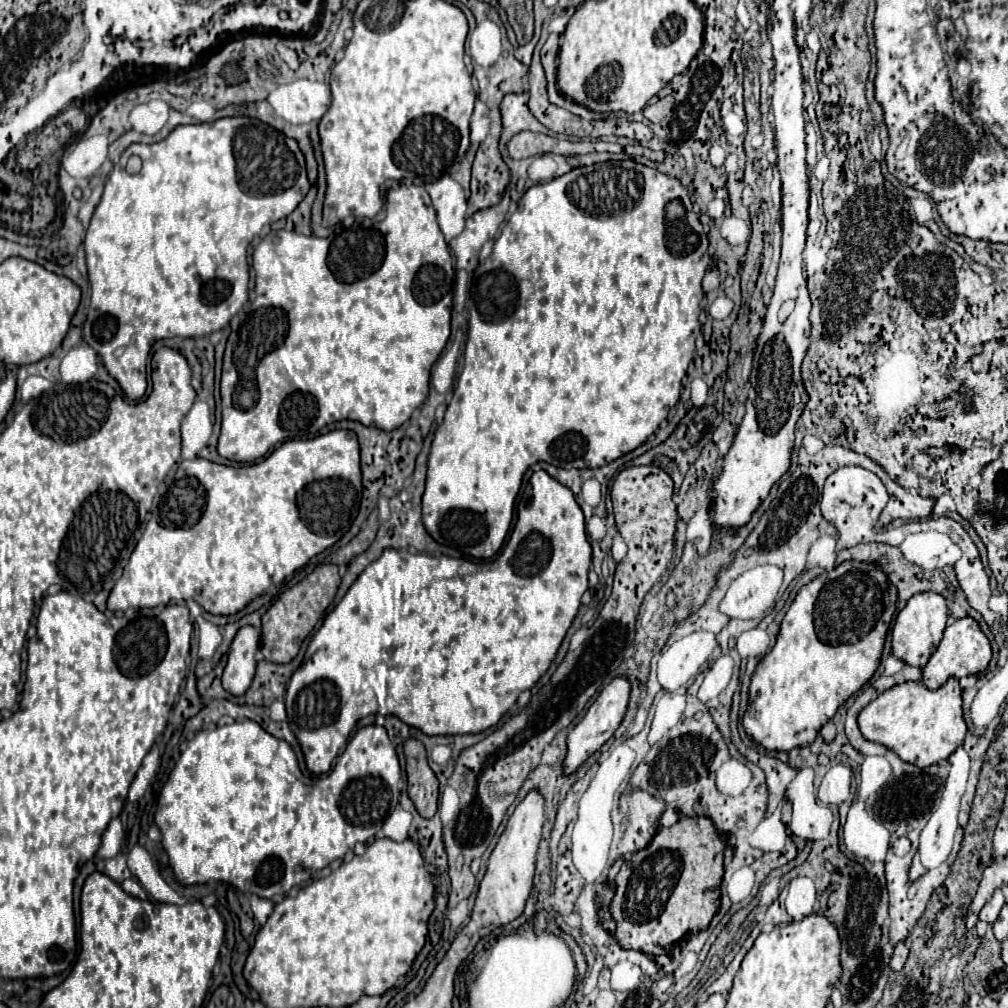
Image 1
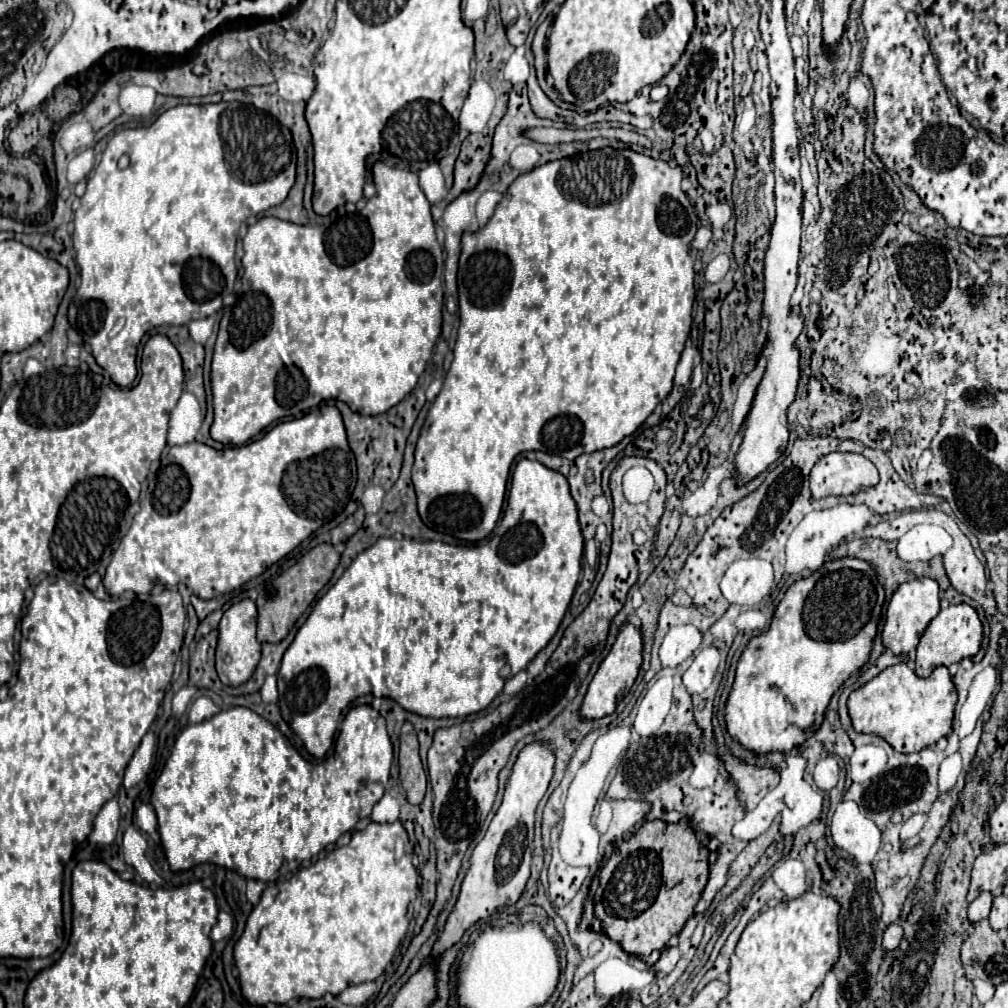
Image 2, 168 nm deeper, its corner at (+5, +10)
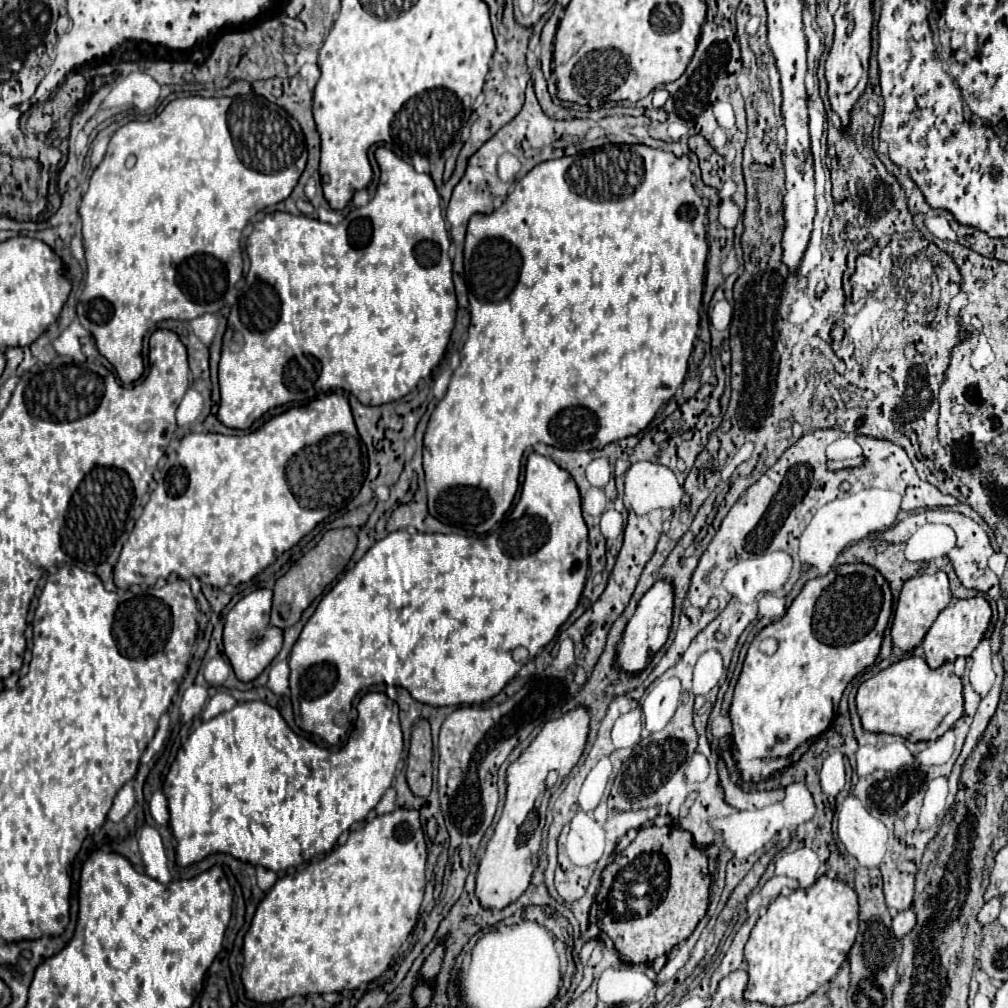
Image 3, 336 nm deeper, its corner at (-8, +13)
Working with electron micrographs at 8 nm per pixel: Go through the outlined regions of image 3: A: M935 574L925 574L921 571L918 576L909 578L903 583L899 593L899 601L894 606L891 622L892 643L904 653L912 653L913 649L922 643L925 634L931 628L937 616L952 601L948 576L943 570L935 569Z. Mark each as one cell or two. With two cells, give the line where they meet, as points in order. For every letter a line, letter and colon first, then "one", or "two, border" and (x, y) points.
A: one

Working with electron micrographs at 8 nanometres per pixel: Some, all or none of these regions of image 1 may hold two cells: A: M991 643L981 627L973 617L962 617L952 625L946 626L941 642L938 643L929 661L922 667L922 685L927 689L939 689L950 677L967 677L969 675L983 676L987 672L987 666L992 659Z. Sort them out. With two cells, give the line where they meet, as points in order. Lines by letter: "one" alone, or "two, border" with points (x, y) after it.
A: one

